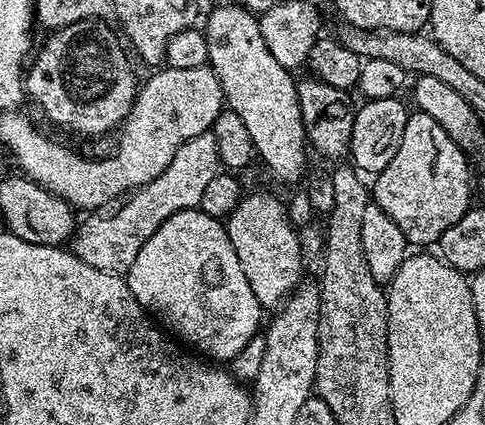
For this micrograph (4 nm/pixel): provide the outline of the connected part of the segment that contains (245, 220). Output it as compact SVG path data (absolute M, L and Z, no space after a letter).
M243 193L224 225L249 287L263 308L277 307L299 285L302 274L302 242L290 221L287 203L270 194Z

